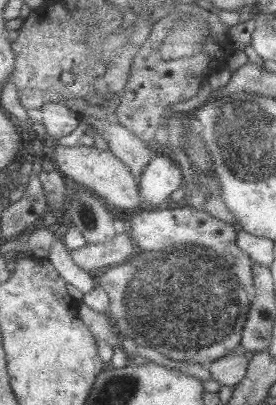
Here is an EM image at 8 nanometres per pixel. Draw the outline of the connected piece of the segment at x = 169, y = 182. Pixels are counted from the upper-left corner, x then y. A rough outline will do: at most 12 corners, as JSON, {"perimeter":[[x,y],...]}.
{"perimeter":[[159,151],[139,178],[142,201],[164,206],[182,172]]}

